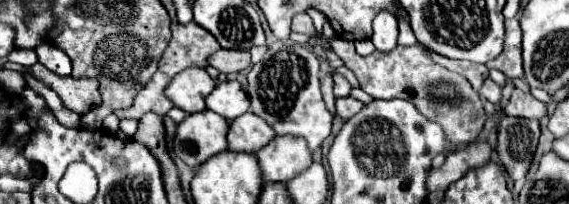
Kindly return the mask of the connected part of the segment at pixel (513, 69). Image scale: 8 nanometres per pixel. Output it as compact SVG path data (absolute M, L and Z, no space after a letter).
M506 20L506 38L504 38L504 50L498 58L486 62L488 68L496 68L500 72L504 72L508 78L520 78L524 74L522 70L522 30L518 20Z

